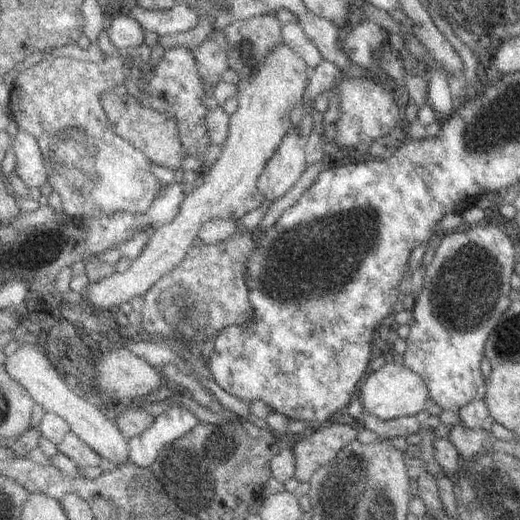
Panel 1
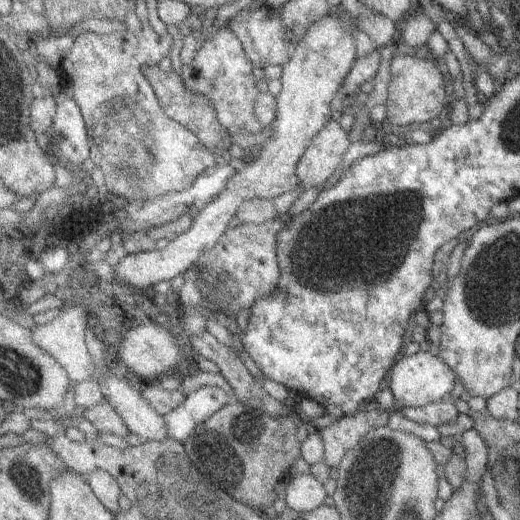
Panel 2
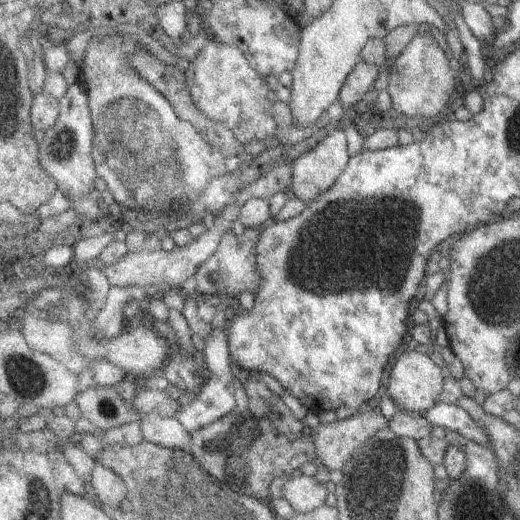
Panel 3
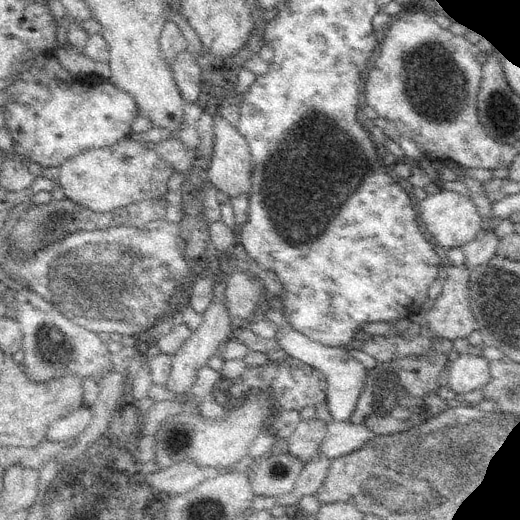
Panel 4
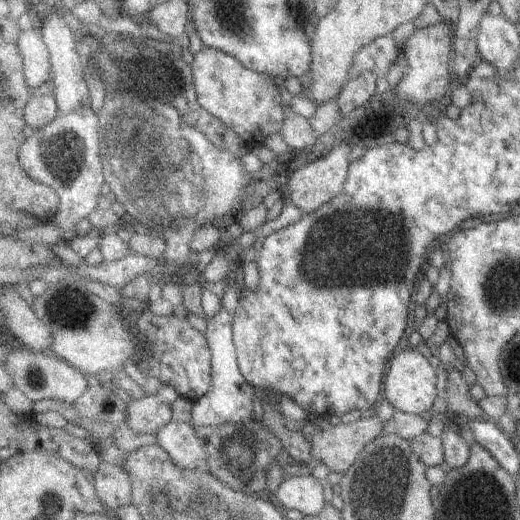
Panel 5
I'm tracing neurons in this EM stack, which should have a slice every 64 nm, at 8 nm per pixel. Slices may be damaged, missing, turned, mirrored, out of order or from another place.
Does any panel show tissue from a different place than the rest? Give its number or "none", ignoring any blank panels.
none

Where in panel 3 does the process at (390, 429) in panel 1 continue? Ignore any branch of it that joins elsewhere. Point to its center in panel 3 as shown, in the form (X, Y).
(449, 417)

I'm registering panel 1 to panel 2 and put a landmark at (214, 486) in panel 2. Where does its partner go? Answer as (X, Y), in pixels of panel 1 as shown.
(188, 508)

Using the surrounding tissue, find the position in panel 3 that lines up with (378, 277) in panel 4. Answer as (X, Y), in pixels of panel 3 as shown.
(321, 362)

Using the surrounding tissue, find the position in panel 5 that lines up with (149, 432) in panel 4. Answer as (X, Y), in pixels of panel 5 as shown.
(57, 282)

